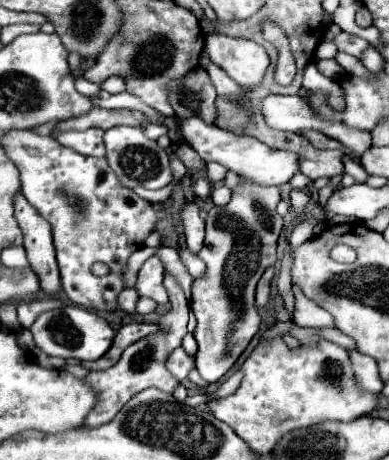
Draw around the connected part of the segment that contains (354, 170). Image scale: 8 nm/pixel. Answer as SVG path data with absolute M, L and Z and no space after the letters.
M348 156L343 158L344 173L353 176L357 183L365 183L369 177L362 165L353 162Z

